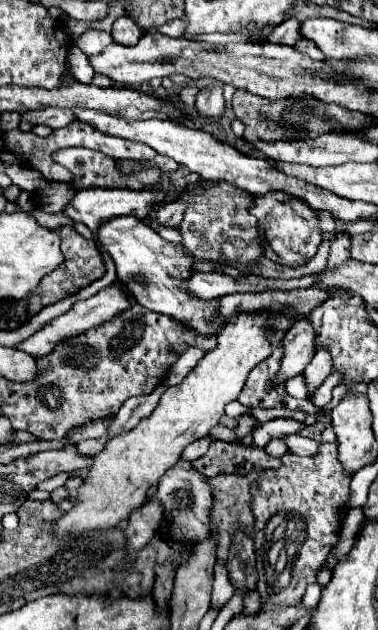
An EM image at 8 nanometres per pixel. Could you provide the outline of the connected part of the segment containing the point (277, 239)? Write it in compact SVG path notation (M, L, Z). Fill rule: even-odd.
M268 192L264 196L256 196L252 200L250 214L258 218L258 226L262 228L262 242L272 256L266 256L282 266L302 266L306 264L322 244L322 228L318 224L318 214L304 200L294 198L284 192Z

